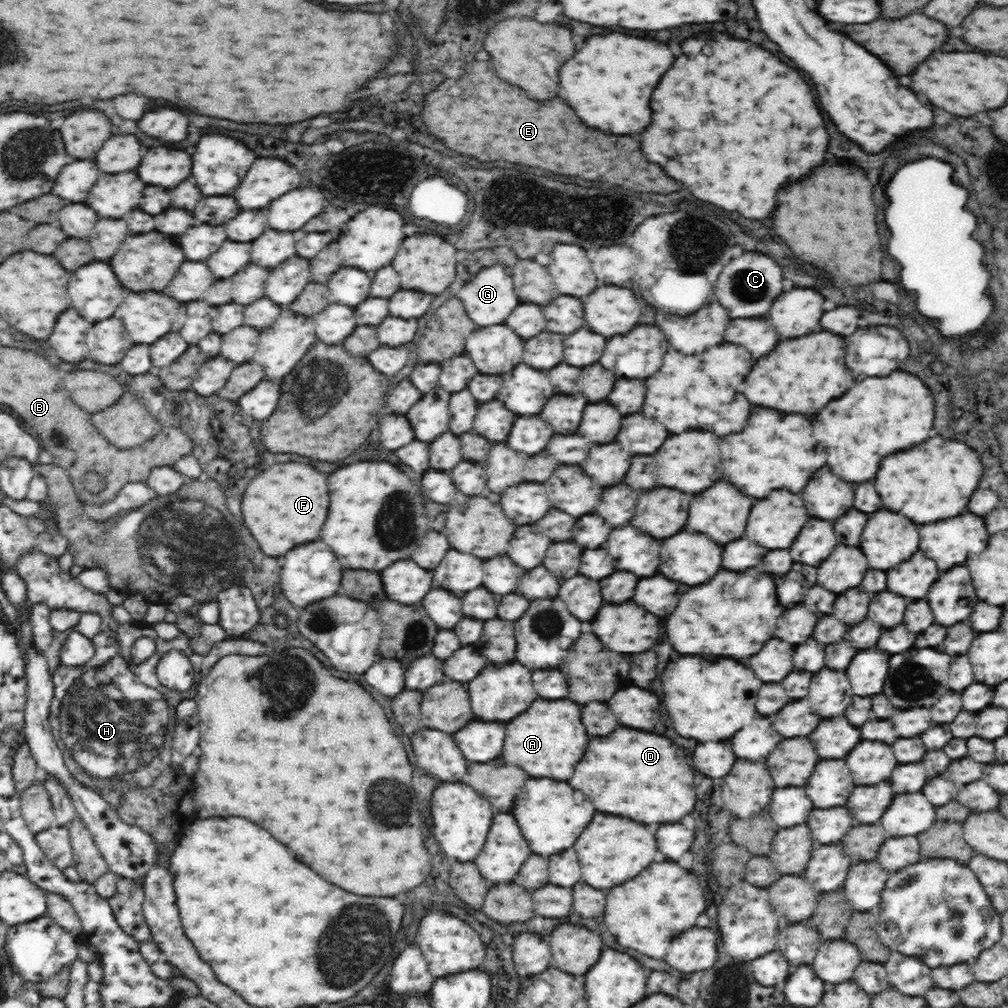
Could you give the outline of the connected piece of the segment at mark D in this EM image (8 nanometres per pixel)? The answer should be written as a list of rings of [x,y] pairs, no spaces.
[[[618,728],[608,736],[592,738],[584,758],[576,764],[576,772],[570,780],[576,790],[582,790],[586,798],[596,806],[598,812],[628,816],[642,824],[666,824],[678,822],[682,816],[690,814],[696,806],[696,792],[694,792],[694,774],[692,768],[686,764],[682,748],[674,746],[670,738]]]

